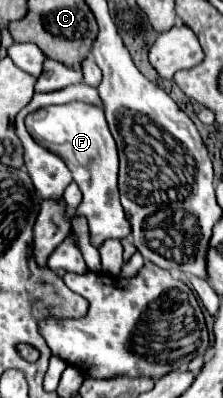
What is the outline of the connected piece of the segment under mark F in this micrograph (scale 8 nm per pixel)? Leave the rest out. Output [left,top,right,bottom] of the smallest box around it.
[26,100,130,248]

